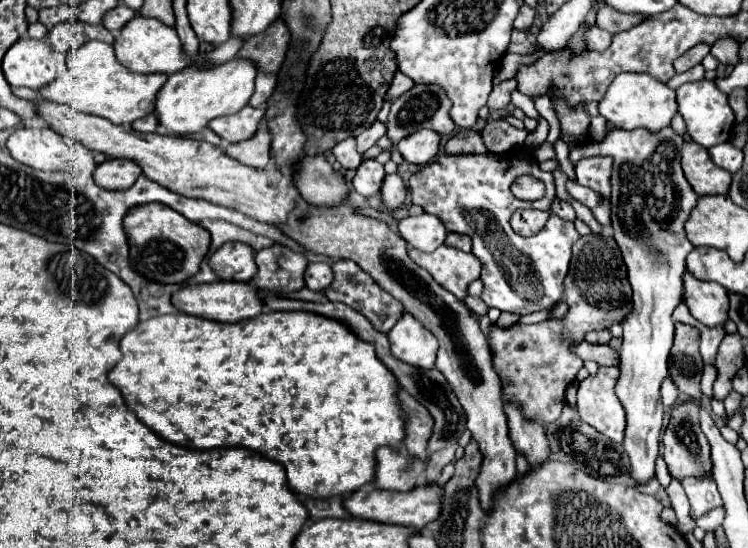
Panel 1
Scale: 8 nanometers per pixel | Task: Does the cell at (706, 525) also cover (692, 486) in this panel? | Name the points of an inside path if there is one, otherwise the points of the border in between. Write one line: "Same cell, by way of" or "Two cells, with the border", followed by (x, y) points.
Two cells, with the border (696, 520), (699, 520), (703, 515), (705, 515), (705, 513), (711, 512), (713, 509), (724, 507)

